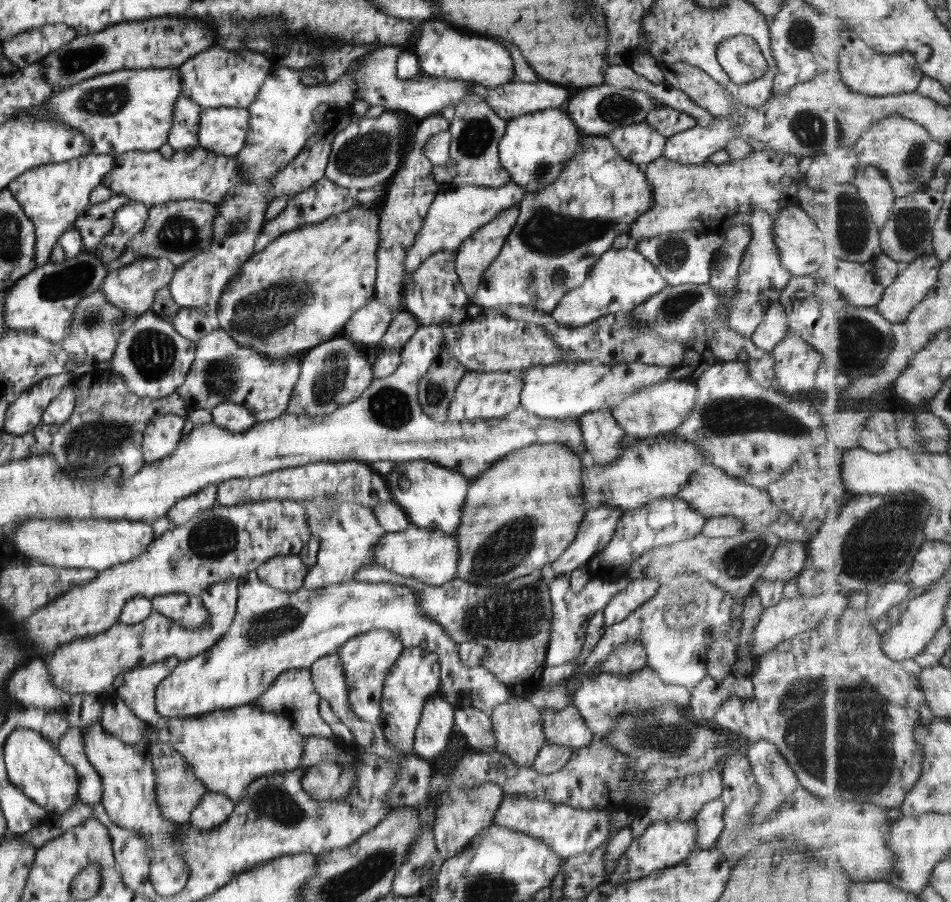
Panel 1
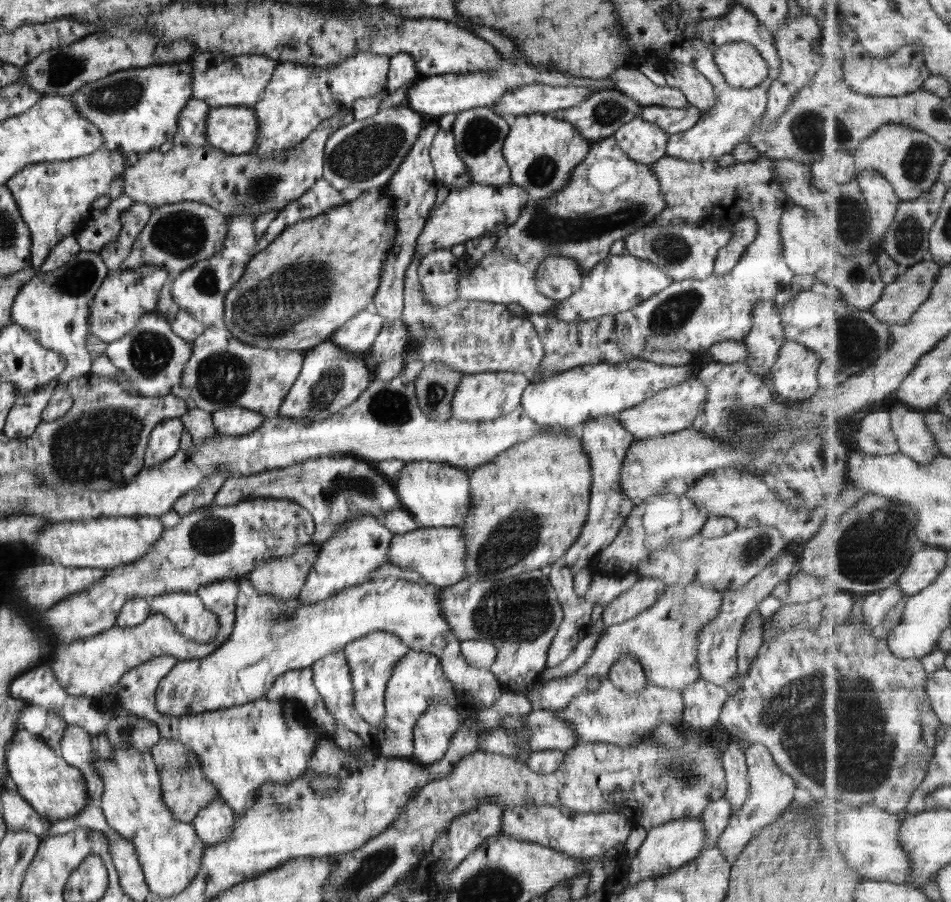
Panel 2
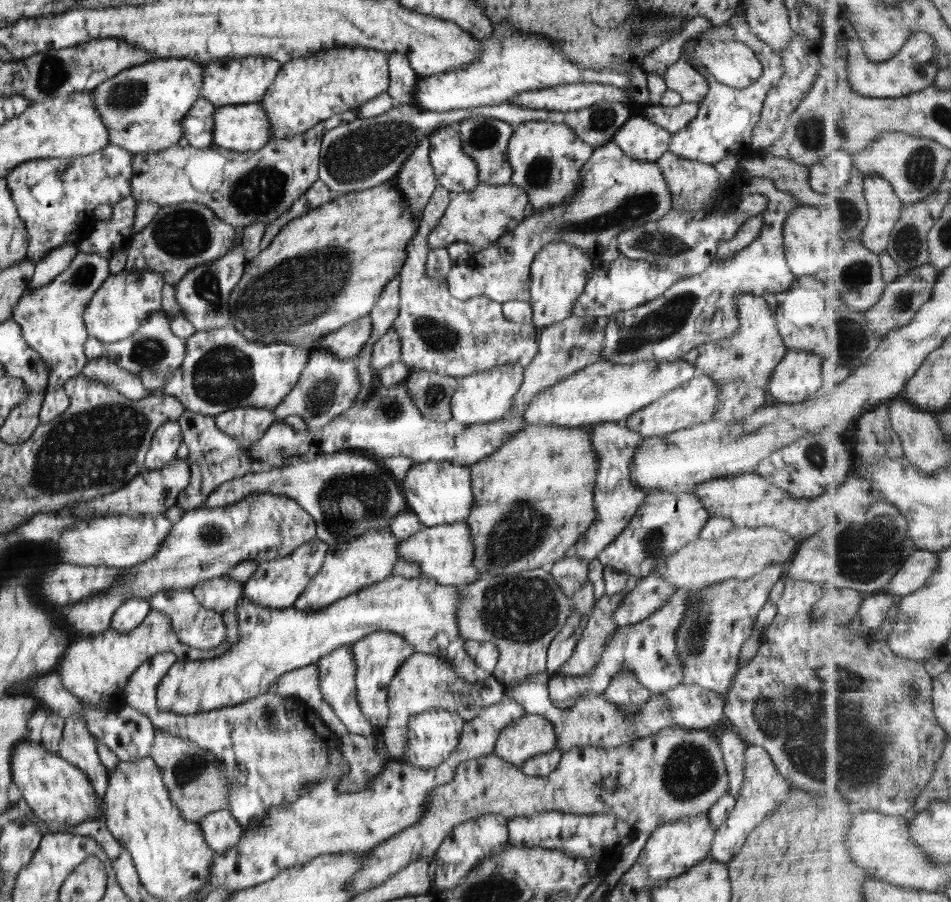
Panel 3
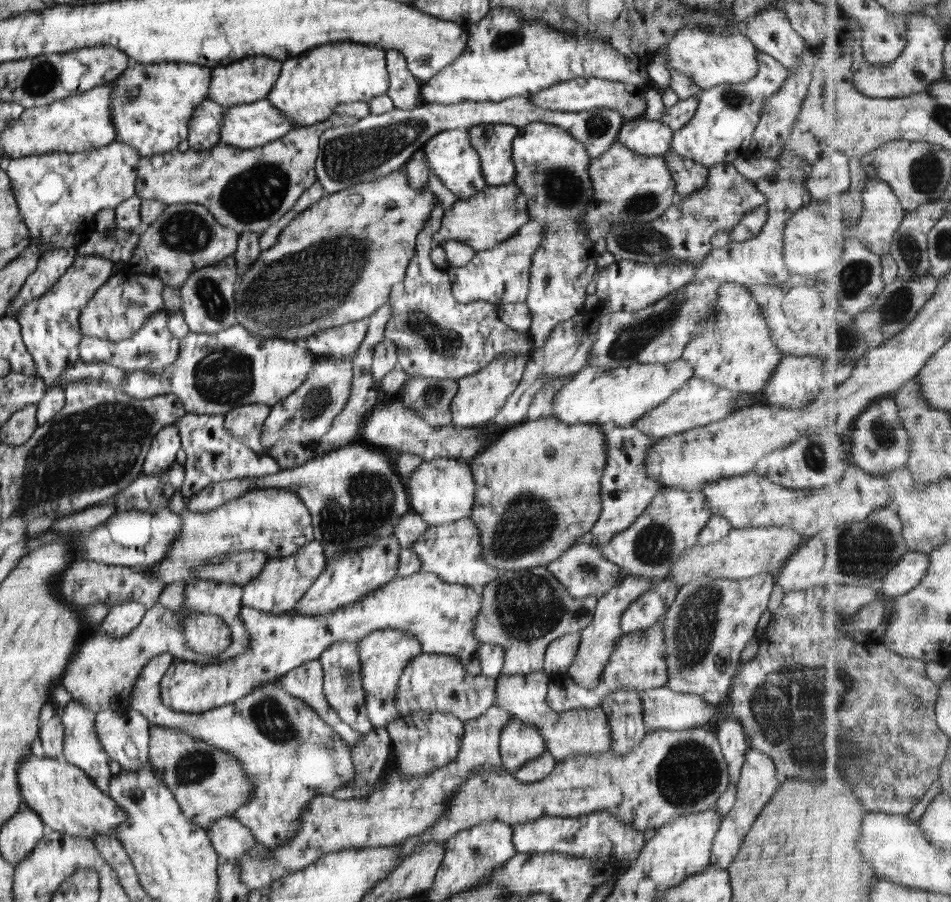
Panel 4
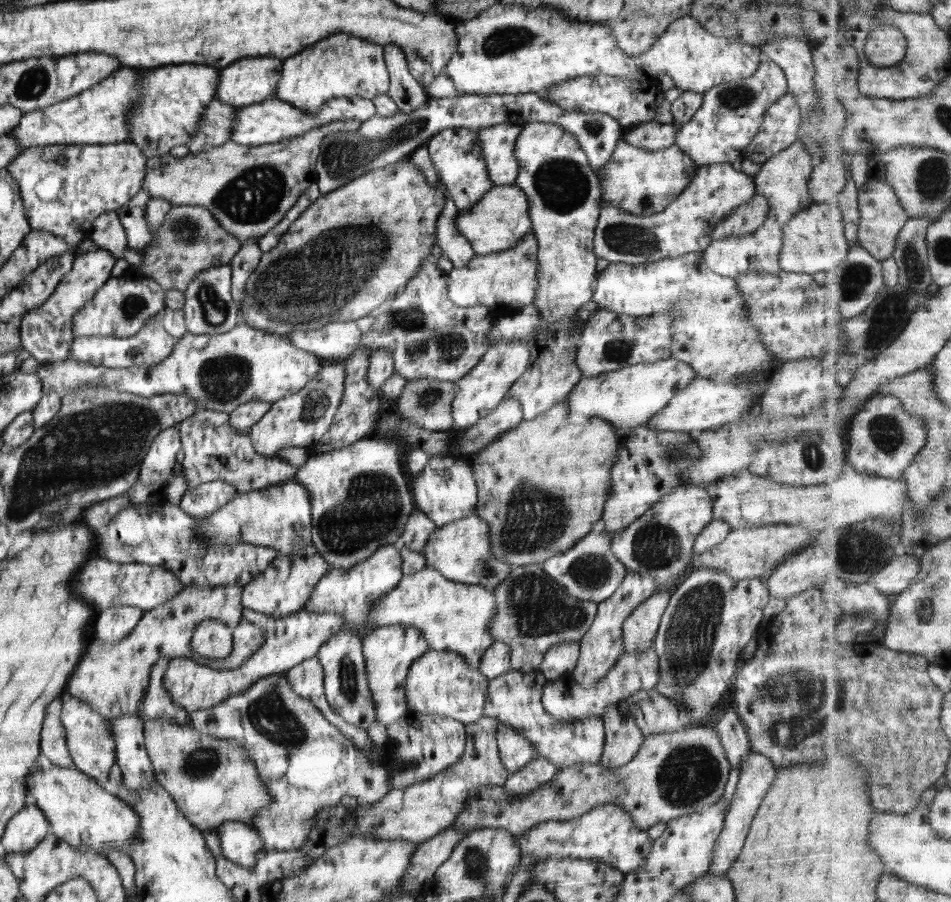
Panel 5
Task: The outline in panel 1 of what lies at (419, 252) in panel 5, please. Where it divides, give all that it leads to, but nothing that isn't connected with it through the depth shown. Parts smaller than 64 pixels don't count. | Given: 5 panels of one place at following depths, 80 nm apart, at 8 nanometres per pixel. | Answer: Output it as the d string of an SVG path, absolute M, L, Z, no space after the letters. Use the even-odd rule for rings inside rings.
M355 205L334 217L326 218L314 225L303 225L280 234L274 241L271 241L263 250L253 252L252 255L239 268L239 273L231 280L217 301L217 311L212 319L215 328L223 330L229 338L239 347L255 350L256 353L264 354L267 358L283 358L291 355L301 355L306 350L318 346L321 342L332 340L338 336L342 327L347 323L351 314L355 313L365 304L374 299L374 285L376 280L376 250L379 242L378 226L381 205L377 207L363 207Z

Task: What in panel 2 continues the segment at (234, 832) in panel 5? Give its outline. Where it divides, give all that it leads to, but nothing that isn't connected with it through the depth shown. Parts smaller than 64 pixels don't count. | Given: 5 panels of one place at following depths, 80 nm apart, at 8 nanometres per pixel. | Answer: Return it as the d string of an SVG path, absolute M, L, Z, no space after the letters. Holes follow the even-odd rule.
M218 796L199 810L191 825L195 829L199 840L207 846L220 844L230 837L233 825L234 813L227 807L227 804Z

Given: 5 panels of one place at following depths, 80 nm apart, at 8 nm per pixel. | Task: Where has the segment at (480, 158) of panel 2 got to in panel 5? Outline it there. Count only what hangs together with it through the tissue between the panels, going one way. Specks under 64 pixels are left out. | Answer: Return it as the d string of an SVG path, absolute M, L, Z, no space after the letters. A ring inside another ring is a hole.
M505 122L477 129L485 168L493 185L515 182L518 166L513 149L520 130L521 126Z

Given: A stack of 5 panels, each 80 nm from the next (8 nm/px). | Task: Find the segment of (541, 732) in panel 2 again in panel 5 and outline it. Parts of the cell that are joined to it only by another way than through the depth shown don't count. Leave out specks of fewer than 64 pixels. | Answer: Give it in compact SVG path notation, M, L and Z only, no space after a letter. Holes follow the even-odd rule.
M497 723L495 738L499 761L507 774L520 770L522 766L533 759L533 754L535 754L533 745L524 736L521 736L515 728Z

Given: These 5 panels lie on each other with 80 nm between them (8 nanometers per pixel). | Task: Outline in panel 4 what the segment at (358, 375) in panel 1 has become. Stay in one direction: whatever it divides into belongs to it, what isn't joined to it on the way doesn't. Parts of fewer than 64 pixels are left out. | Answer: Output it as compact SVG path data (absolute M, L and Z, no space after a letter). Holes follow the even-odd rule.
M315 356L312 369L299 388L270 408L259 437L262 450L265 446L273 446L279 440L297 442L301 445L312 445L322 441L322 436L329 430L333 418L343 410L349 398L351 375L350 360Z

